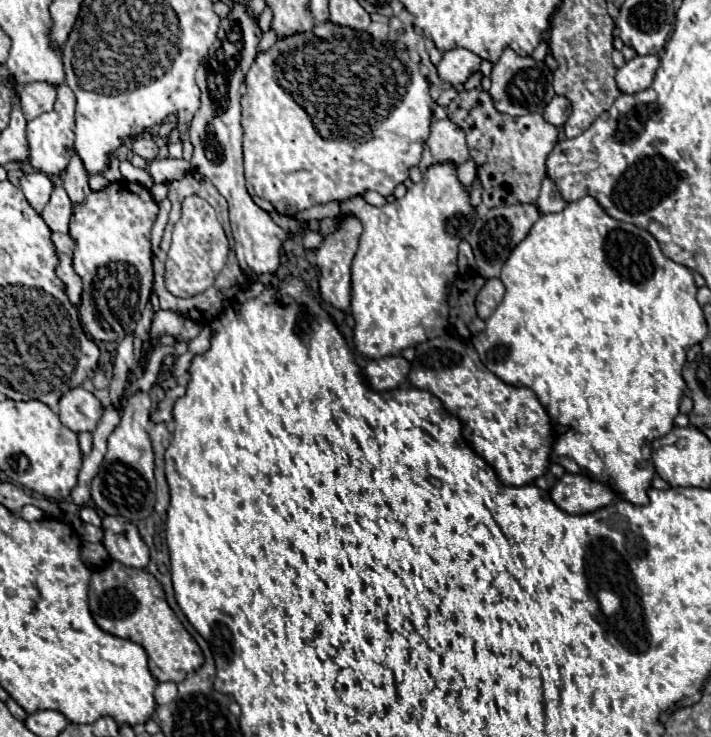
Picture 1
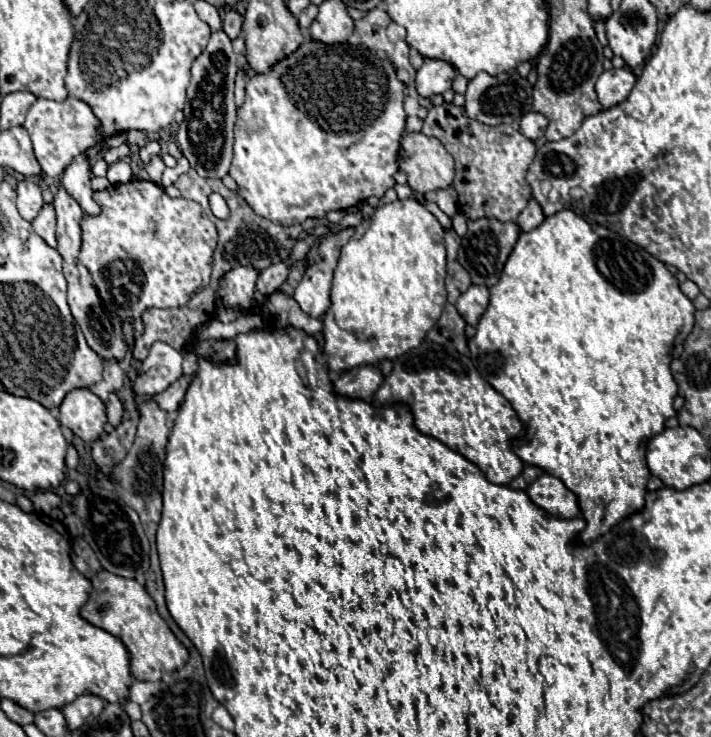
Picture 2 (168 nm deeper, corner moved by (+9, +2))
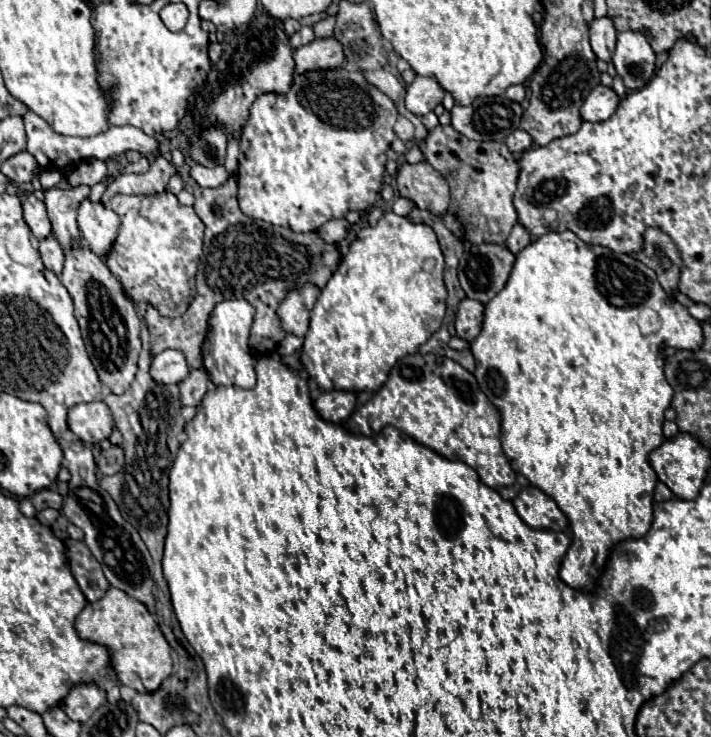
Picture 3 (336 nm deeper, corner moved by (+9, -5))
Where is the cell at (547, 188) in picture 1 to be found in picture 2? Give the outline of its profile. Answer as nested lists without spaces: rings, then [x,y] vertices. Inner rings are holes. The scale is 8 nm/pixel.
[[[531,198],[529,204],[527,204],[527,208],[519,214],[517,224],[519,224],[519,228],[521,228],[523,232],[527,232],[527,230],[531,230],[531,228],[537,228],[543,220],[545,220],[545,214],[543,214],[541,206],[537,204],[535,198]]]

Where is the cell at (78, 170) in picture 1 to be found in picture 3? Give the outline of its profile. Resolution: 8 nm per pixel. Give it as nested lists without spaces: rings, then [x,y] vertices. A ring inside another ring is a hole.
[[[87,245],[65,253],[65,267],[59,279],[67,287],[75,303],[75,317],[81,327],[89,359],[95,365],[101,383],[109,387],[111,393],[123,395],[129,389],[131,381],[135,379],[137,359],[141,353],[141,339],[139,339],[141,321],[137,317],[133,301],[123,291],[117,277]]]

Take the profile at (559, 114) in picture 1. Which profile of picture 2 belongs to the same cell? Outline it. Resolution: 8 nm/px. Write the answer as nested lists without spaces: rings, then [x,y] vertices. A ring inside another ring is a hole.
[[[527,112],[523,118],[521,118],[521,126],[519,130],[531,138],[531,140],[541,140],[545,136],[545,130],[549,126],[549,120],[547,116],[543,116],[541,112]]]

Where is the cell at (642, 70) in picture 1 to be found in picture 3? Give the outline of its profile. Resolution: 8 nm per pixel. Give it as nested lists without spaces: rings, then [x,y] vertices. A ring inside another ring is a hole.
[[[597,85],[589,97],[585,99],[585,103],[579,109],[579,115],[583,121],[591,121],[591,123],[599,123],[609,119],[615,113],[615,107],[619,105],[619,97],[615,95],[613,89]]]

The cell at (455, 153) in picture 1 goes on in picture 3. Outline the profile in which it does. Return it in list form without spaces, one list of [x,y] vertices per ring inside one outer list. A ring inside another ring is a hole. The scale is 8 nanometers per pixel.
[[[403,163],[397,173],[397,191],[401,197],[415,203],[433,215],[443,215],[449,205],[449,187],[445,179],[427,163]]]

